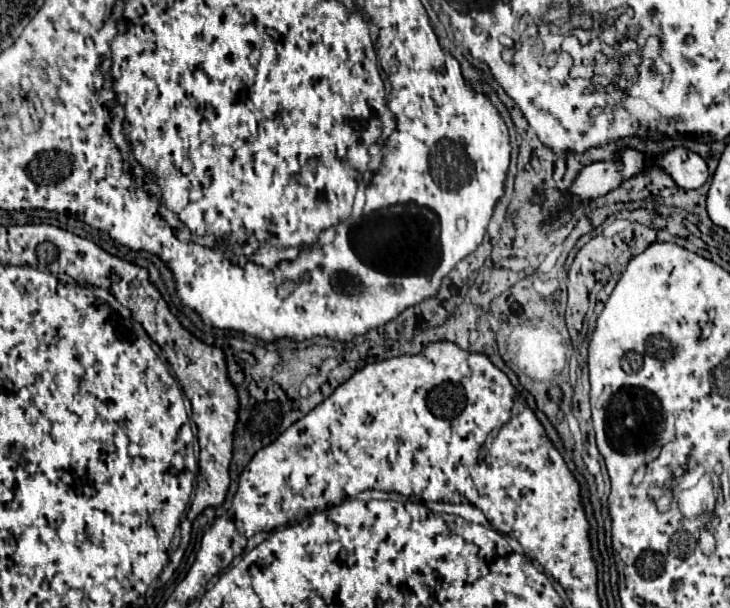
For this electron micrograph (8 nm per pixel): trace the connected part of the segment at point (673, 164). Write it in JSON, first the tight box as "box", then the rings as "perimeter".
{"box":[654,147,708,189],"perimeter":[[[684,147],[672,149],[670,153],[656,157],[654,163],[666,169],[666,173],[672,175],[676,185],[684,189],[696,189],[708,179],[708,167],[704,159]]]}

